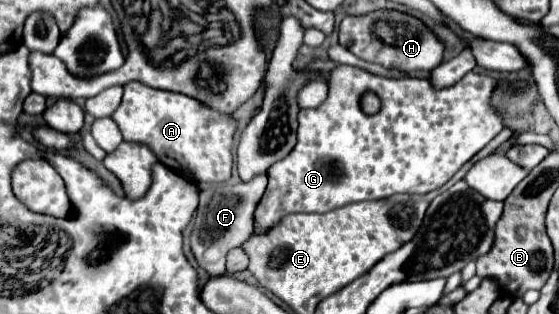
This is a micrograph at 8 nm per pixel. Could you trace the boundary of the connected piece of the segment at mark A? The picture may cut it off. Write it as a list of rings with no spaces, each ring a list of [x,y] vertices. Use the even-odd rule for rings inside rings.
[[[132,81],[124,85],[122,103],[112,113],[112,119],[120,127],[124,141],[148,145],[160,163],[164,163],[168,169],[176,173],[188,173],[188,177],[194,183],[224,183],[232,177],[232,163],[234,163],[232,143],[234,143],[236,125],[238,125],[238,121],[232,115],[220,115],[220,111],[212,111],[212,107],[204,107],[200,101],[188,95],[162,91],[162,89],[154,89],[138,81]]]

